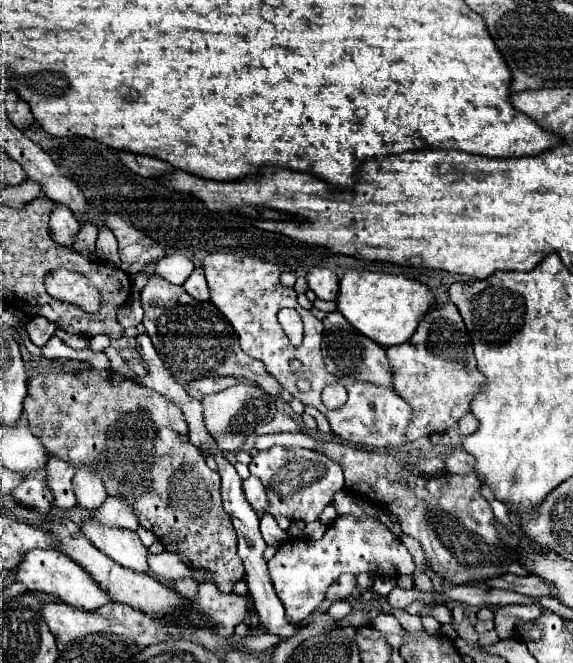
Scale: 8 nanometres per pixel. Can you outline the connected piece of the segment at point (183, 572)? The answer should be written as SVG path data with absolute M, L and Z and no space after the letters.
M149 552L147 564L155 576L163 576L171 582L191 576L191 570L185 564L181 564L181 560L173 552L161 552L161 554Z

